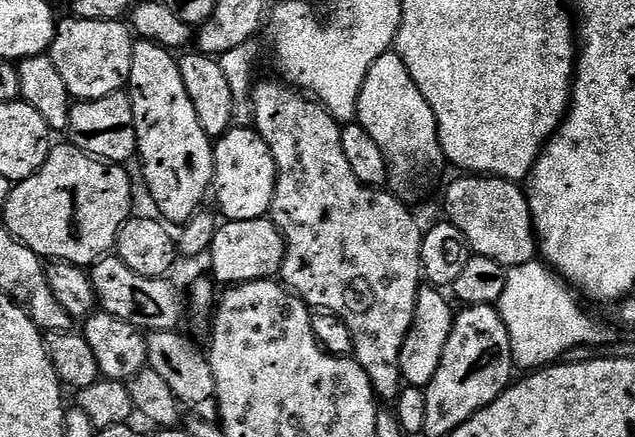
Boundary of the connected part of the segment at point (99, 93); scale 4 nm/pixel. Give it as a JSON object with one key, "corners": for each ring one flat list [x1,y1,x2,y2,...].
{"corners":[[68,19,58,23,53,45,47,54,55,62,70,97,77,102,98,100,122,91,131,74,134,33,120,20]]}

